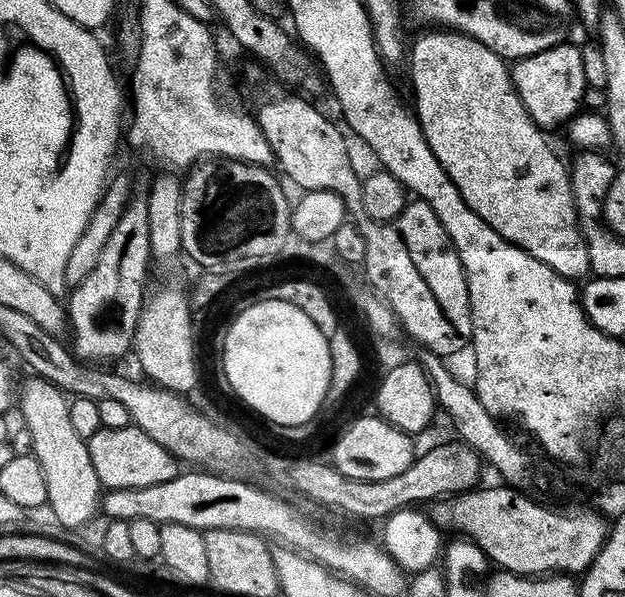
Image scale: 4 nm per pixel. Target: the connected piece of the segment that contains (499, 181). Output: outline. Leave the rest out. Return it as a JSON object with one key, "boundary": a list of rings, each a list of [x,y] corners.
{"boundary":[[[427,29],[424,35],[416,37],[412,47],[410,44],[409,59],[410,55],[411,87],[415,90],[413,111],[419,128],[437,161],[441,161],[441,169],[449,173],[457,193],[465,197],[465,205],[497,229],[505,241],[525,249],[537,261],[545,261],[558,275],[572,281],[582,280],[591,270],[589,249],[579,232],[568,164],[555,156],[543,136],[546,134],[529,117],[521,97],[517,97],[505,60],[481,45],[481,41],[450,29]]]}

